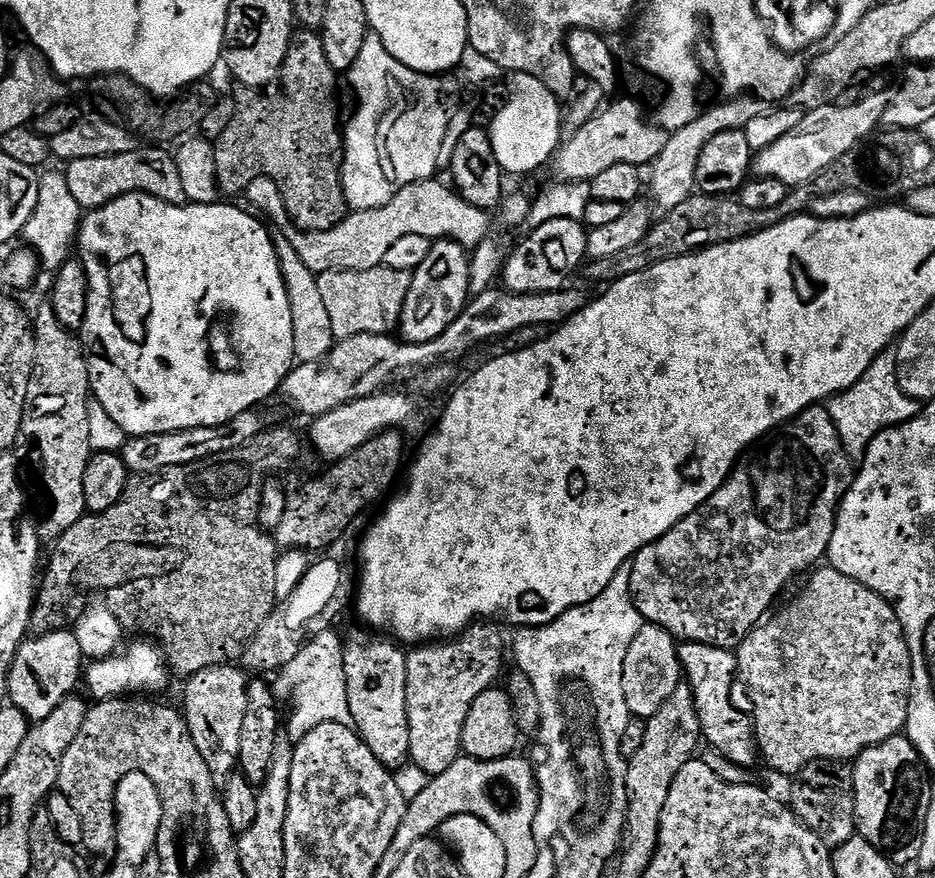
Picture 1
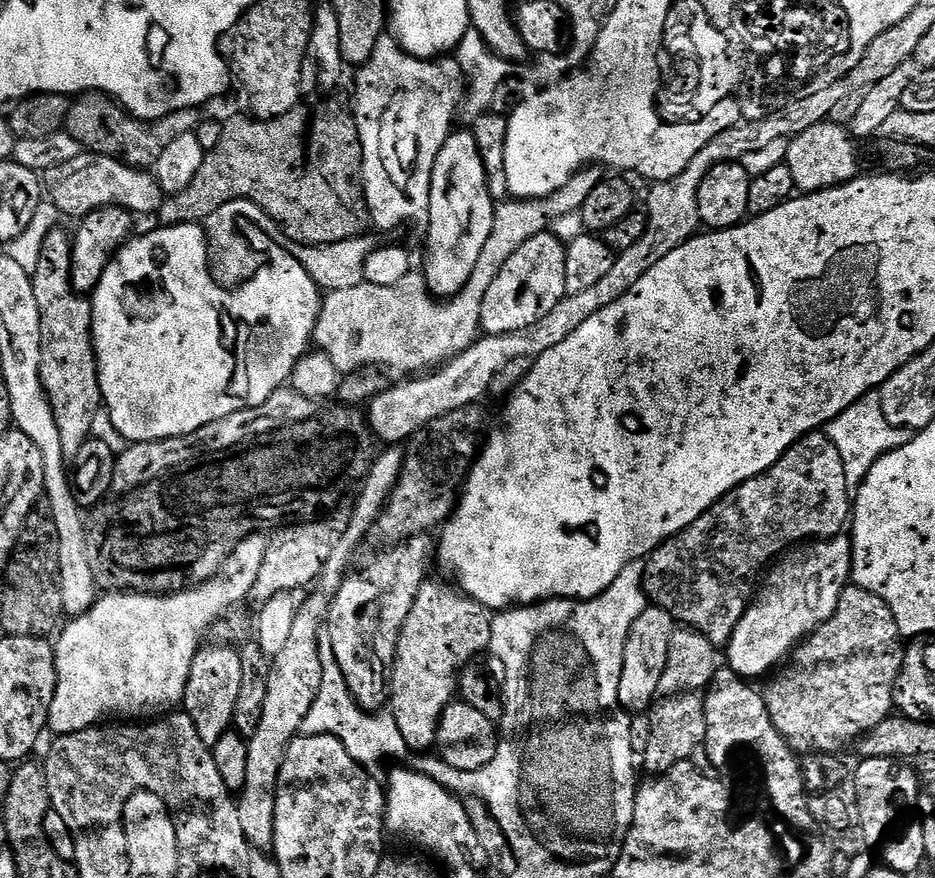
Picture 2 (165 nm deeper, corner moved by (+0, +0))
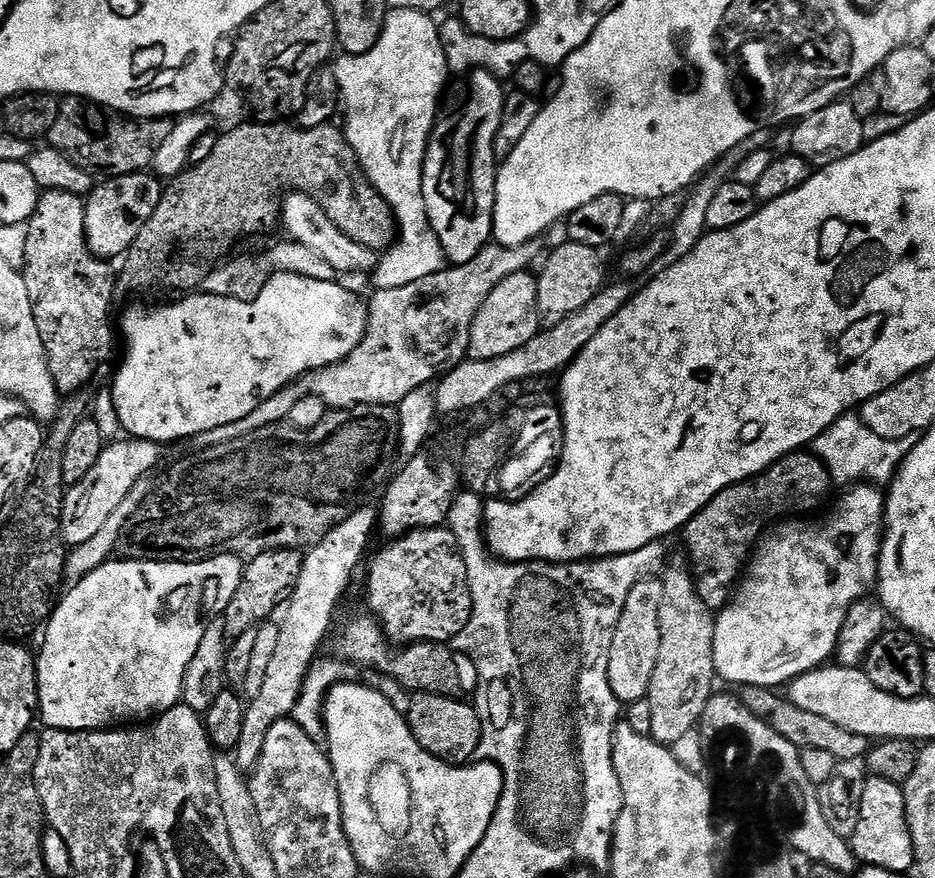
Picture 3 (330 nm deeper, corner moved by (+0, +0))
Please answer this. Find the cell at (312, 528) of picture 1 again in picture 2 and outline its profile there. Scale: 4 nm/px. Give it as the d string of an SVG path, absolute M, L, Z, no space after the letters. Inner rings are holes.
M347 515L331 516L312 518L307 522L292 522L276 530L281 532L271 533L266 546L266 559L262 562L262 571L258 573L250 597L251 603L254 602L253 605L259 606L270 602L270 598L274 598L274 594L279 592L299 593L300 588L307 589L315 585L322 574L322 566L326 566L326 558L330 558L338 538L342 538L348 525Z

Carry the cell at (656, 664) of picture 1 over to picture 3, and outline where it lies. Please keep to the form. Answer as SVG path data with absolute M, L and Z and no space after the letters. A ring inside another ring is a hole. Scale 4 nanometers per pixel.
M649 578L638 582L626 598L622 618L614 630L610 646L610 690L619 698L621 705L629 706L645 699L651 686L654 668L658 662L660 645L660 619L658 610L662 610L663 579Z

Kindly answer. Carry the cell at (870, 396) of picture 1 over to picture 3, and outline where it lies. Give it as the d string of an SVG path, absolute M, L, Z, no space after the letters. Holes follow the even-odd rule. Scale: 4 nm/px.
M845 414L838 417L819 438L812 441L810 448L831 474L833 485L855 486L866 483L873 486L888 486L900 471L910 450L914 450L916 442L916 436L897 440L878 438L878 434L874 434L859 415Z

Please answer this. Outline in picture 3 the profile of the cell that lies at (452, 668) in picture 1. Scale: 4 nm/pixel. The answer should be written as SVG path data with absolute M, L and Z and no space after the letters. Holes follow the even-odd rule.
M447 526L417 528L397 539L389 552L376 556L368 568L368 604L371 615L380 621L388 639L397 646L415 646L425 642L452 642L472 617L472 595L468 585L468 571L460 540Z

